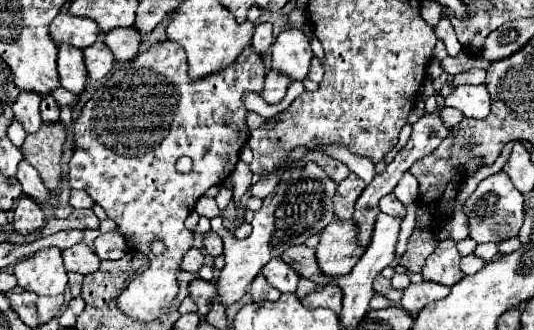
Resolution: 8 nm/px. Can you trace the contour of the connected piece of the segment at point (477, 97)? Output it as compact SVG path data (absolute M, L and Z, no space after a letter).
M484 84L458 86L446 98L446 106L460 110L466 118L486 118L490 114L490 96Z

